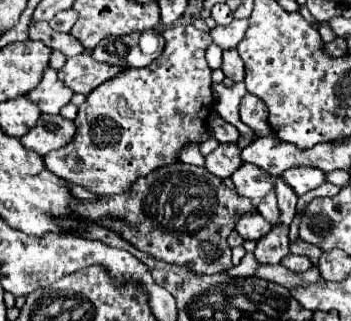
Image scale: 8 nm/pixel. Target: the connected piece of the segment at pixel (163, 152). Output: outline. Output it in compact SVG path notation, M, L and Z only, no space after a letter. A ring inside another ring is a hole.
M176 24L164 30L166 48L160 58L152 60L146 68L130 68L128 74L120 74L120 78L112 78L112 82L104 82L98 86L86 102L78 108L76 136L74 140L44 156L44 164L56 176L74 182L98 196L116 196L126 192L140 176L148 176L150 172L178 162L180 150L188 144L202 144L208 140L206 118L214 108L212 98L212 70L206 64L206 48L212 44L210 34L194 28L192 24Z

